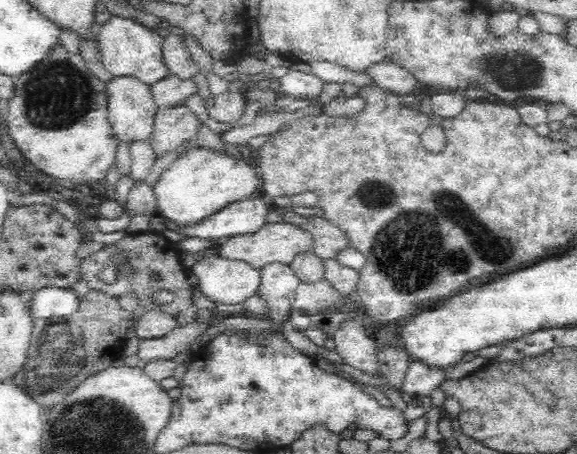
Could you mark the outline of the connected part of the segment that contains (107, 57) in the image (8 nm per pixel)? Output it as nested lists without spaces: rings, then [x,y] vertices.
[[[117,16],[111,17],[99,28],[98,51],[100,60],[114,78],[133,77],[143,84],[151,86],[169,76],[169,69],[162,55],[163,37],[137,21]]]

